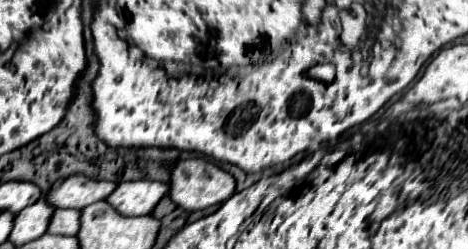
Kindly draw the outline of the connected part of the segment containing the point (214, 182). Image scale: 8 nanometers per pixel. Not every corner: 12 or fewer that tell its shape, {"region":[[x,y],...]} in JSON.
{"region":[[205,159],[179,161],[169,197],[187,211],[225,203],[235,177]]}

